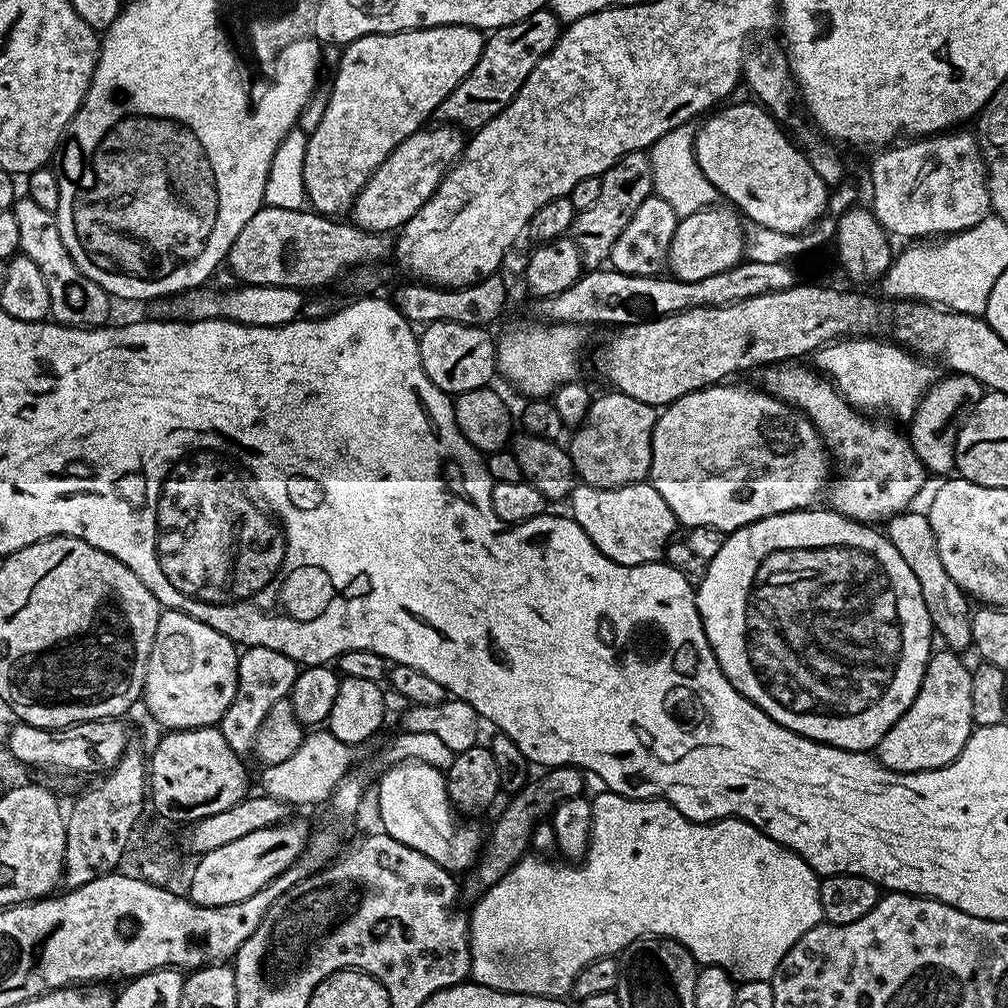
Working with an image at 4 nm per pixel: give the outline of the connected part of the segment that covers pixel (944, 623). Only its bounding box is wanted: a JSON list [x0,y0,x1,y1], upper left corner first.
[886,510,973,654]

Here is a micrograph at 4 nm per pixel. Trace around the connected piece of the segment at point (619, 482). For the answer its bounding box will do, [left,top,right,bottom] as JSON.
[566,390,657,488]

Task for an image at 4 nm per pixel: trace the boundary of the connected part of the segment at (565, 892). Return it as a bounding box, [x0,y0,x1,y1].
[468,790,818,998]

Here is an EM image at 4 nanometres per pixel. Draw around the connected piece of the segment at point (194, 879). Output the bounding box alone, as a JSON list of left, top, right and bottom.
[186,819,310,906]

